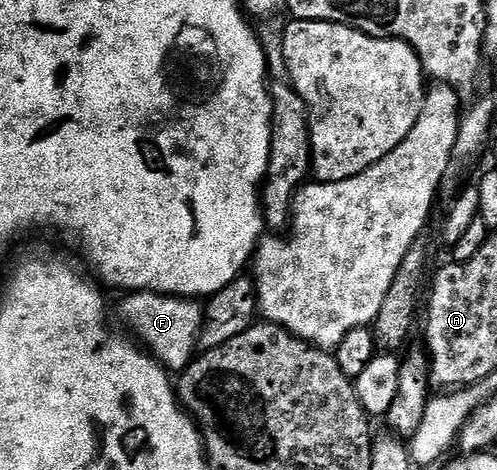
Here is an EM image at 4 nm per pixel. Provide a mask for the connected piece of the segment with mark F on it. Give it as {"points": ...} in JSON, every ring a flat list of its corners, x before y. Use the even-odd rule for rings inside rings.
{"points":[[136,290,124,298,127,299,120,304,119,314,127,321,126,329,142,343,152,358,161,363,164,370,175,376,182,375,197,354,199,335,205,321,204,307,199,307,200,303,190,298,155,294,152,290]]}

